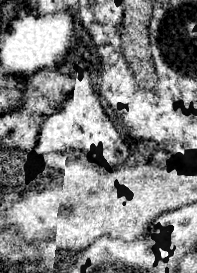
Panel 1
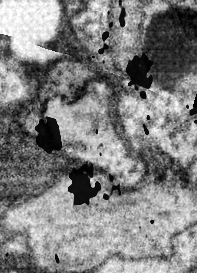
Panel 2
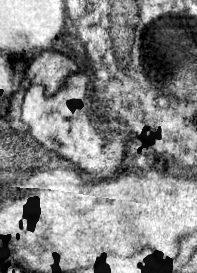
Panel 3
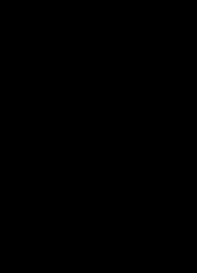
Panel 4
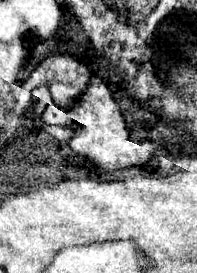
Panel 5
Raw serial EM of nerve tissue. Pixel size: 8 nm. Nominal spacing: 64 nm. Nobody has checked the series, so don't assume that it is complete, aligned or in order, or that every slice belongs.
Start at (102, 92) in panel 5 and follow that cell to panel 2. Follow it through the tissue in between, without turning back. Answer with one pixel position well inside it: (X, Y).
(83, 131)

